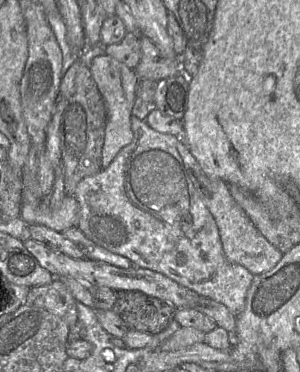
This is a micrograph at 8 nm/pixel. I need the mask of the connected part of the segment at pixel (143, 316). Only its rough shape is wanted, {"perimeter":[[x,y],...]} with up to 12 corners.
{"perimeter":[[115,291],[113,310],[128,329],[156,335],[174,320],[171,303]]}

